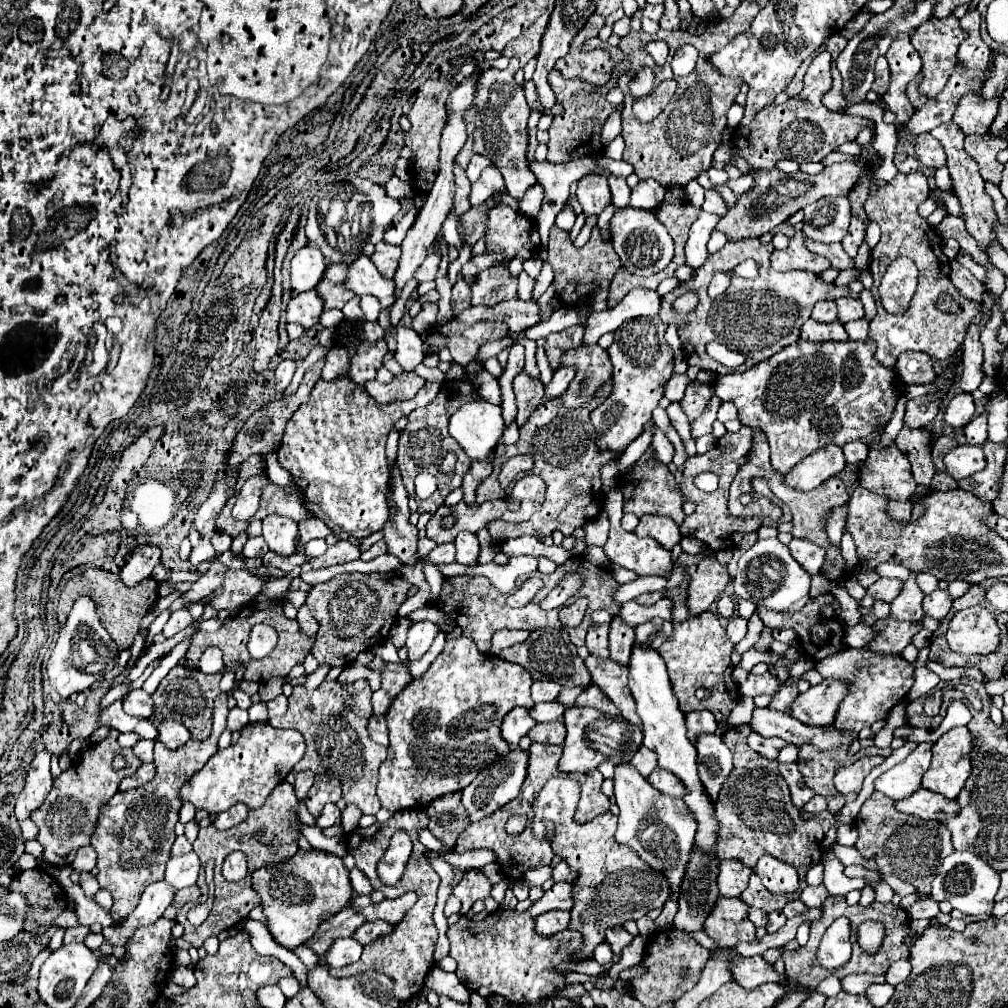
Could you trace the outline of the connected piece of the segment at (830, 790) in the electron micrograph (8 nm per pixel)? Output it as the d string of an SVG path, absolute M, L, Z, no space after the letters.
M806 744L806 746L800 748L800 756L798 756L798 762L796 762L802 776L804 776L804 780L806 780L806 784L810 788L814 788L816 794L820 794L820 796L824 796L828 800L828 812L830 814L836 814L844 806L844 796L838 794L838 790L834 788L834 782L832 782L836 770L840 766L848 766L848 764L852 764L854 760L858 760L858 758L862 758L866 754L868 756L880 754L884 758L888 758L892 754L892 748L882 750L882 748L870 746L868 750L862 748L856 756L848 758L846 750L848 750L848 746L822 752L816 746Z

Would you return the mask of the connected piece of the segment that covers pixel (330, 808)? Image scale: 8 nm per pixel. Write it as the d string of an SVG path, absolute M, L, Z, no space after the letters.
M328 804L328 806L324 808L324 812L322 812L322 816L316 820L316 824L318 824L320 828L328 828L328 826L334 826L334 824L338 824L338 822L340 822L340 810L338 810L336 804Z

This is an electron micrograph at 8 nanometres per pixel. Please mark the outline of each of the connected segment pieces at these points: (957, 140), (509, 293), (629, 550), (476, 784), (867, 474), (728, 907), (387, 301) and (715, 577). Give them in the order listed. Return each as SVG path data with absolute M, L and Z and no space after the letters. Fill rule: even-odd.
M947 122L934 128L930 132L934 138L938 138L938 142L942 142L944 146L944 152L946 152L946 166L950 170L950 178L952 178L952 184L954 184L954 192L962 204L962 210L966 214L966 228L968 228L968 234L978 242L980 250L986 252L988 246L998 240L998 236L994 234L994 222L996 222L996 210L994 210L994 202L992 198L986 194L984 190L984 180L982 176L978 176L978 164L974 164L974 160L970 160L962 148L962 142L964 142L964 134L960 132L960 128L953 122Z
M494 266L478 274L478 282L472 284L472 304L494 306L504 300L518 298L516 278L504 266Z
M612 488L606 492L604 500L604 510L610 518L610 538L604 544L604 554L612 564L618 564L622 568L628 568L636 572L638 576L668 576L672 572L672 556L666 548L658 546L654 538L638 538L634 532L624 532L620 528L622 520L622 492L618 488Z
M514 748L506 756L498 758L498 762L492 762L492 766L488 766L486 770L482 770L474 778L474 782L462 790L462 804L466 806L468 816L470 816L472 822L490 816L492 812L496 812L498 808L502 808L510 800L518 798L520 788L522 788L522 782L526 778L526 762L528 762L526 750Z
M880 436L870 446L868 460L860 466L860 484L866 490L886 496L888 500L910 500L916 482L910 472L910 460L894 444L884 448Z
M718 898L714 910L706 918L704 932L720 946L734 946L738 942L752 942L756 926L746 918L748 906L740 898Z
M368 256L358 258L354 264L350 264L346 286L358 296L364 296L364 294L376 296L380 300L382 308L388 308L396 302L396 284L394 284L394 280L384 278L376 270L376 266L372 264L372 260Z
M714 556L690 566L688 572L692 576L688 586L688 608L694 616L700 616L724 592L726 584L730 582L730 574L728 568L722 566Z

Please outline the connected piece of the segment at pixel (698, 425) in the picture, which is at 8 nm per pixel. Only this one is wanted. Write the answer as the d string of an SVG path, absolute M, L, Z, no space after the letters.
M714 396L714 398L710 400L710 404L706 406L704 414L690 424L690 432L692 432L692 438L694 438L694 440L700 438L700 436L704 436L704 434L710 434L710 432L712 432L712 422L716 420L718 408L720 408L720 398Z

